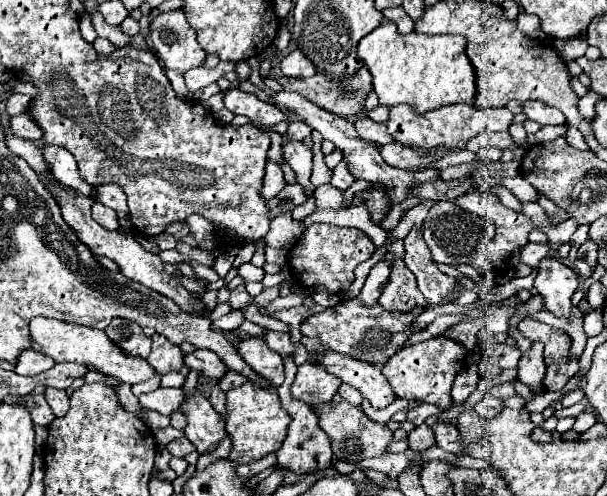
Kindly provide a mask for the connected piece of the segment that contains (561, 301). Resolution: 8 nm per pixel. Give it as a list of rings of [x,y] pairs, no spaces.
[[[555,257],[541,259],[535,275],[533,287],[543,297],[545,307],[557,317],[569,317],[571,313],[571,295],[575,293],[579,279],[575,271],[563,265]]]

